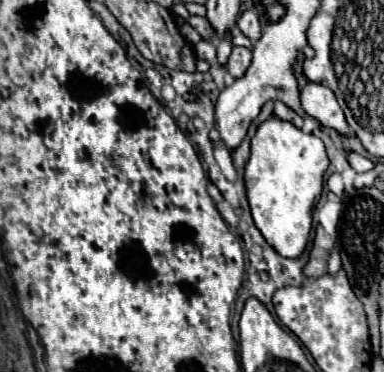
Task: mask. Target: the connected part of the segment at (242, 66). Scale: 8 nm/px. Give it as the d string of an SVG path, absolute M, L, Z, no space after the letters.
M233 46L229 62L227 62L227 72L233 78L241 78L247 72L249 64L251 64L251 50L249 48L237 48L237 46Z

